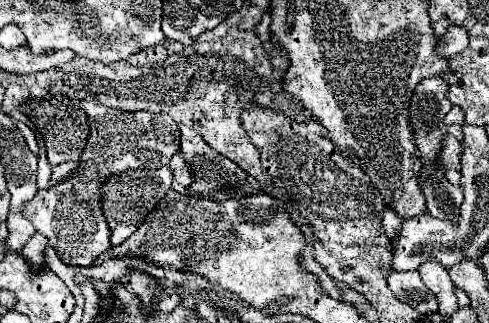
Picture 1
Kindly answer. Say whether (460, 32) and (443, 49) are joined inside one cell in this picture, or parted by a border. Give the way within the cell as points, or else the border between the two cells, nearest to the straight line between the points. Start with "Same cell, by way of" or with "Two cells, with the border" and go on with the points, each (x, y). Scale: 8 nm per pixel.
Same cell, by way of (455, 45)

